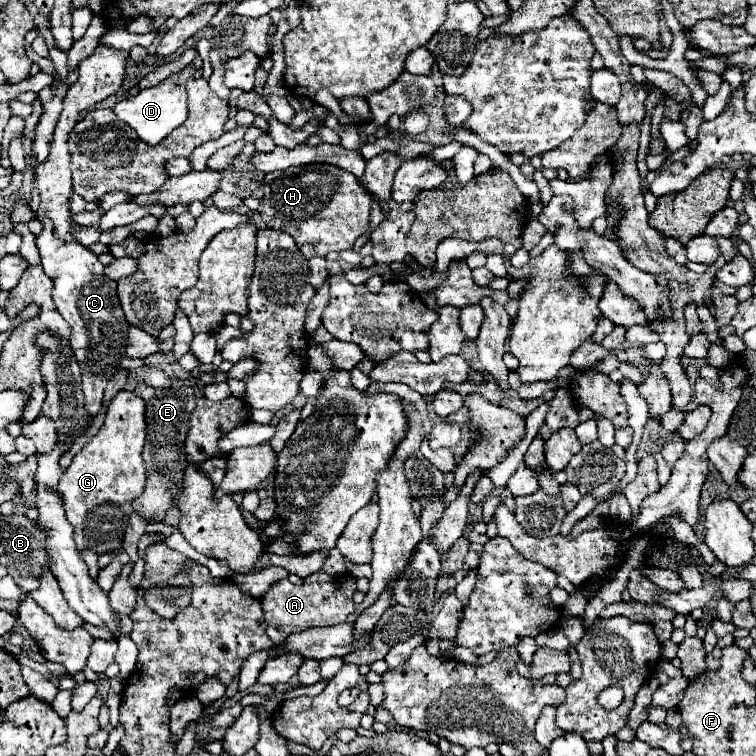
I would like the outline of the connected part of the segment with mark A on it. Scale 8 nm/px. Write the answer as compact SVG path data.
M353 577L311 583L311 585L293 585L289 579L281 579L275 585L271 585L271 589L261 599L265 623L267 623L267 635L275 645L281 645L291 633L299 633L311 627L329 627L343 623L355 611L355 603L353 603L355 591L357 585Z

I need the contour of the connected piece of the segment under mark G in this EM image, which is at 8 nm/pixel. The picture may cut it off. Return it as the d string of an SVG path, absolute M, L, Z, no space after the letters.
M119 391L109 405L99 433L73 457L59 481L65 501L67 521L75 527L79 551L91 549L97 555L115 553L123 547L123 535L131 515L131 503L145 489L145 463L141 449L145 443L145 403L133 391Z

